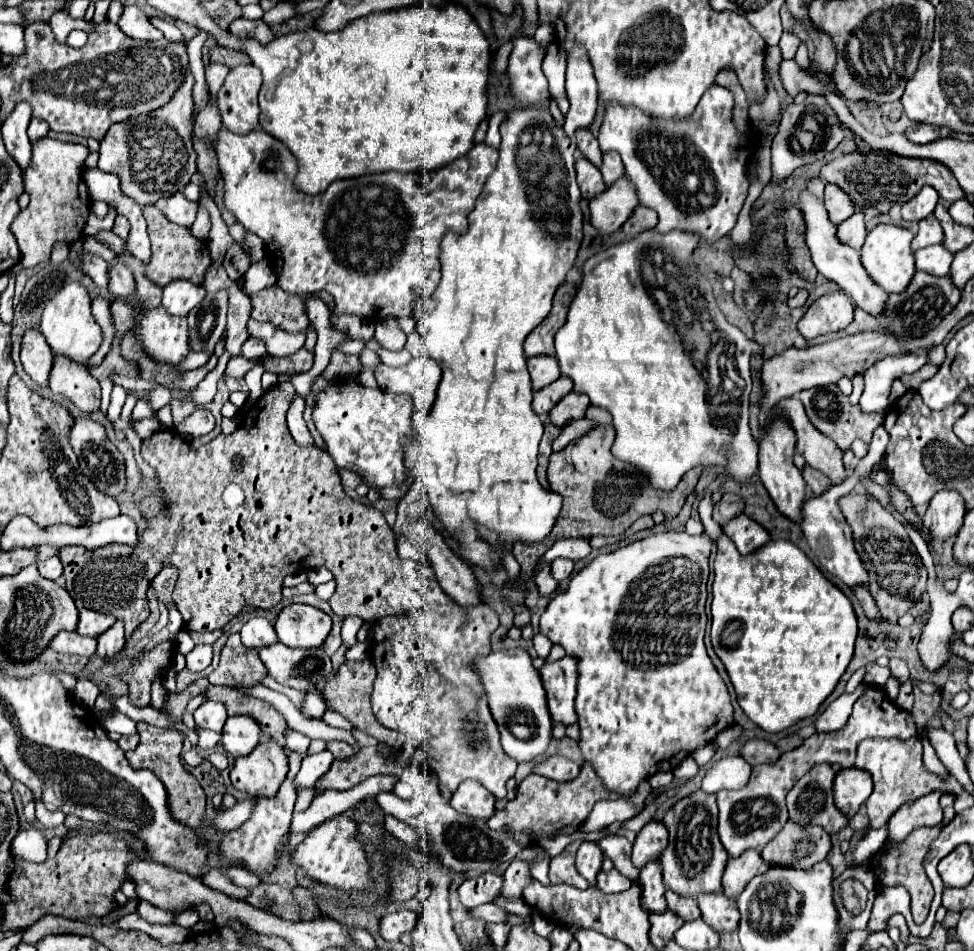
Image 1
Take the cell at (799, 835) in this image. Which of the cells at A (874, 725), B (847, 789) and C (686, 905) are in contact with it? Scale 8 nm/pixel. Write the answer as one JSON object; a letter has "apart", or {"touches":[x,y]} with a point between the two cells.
{"A":{"touches":[774,835]},"B":"apart","C":"apart"}

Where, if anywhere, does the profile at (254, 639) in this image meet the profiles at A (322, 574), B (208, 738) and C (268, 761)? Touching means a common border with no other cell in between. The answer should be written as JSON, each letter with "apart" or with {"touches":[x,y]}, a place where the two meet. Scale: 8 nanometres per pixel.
{"A":"apart","B":"apart","C":"apart"}

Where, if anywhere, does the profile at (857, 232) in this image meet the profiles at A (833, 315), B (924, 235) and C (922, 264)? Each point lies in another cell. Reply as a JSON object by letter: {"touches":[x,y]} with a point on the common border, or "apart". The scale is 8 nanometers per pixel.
{"A":"apart","B":"apart","C":"apart"}

